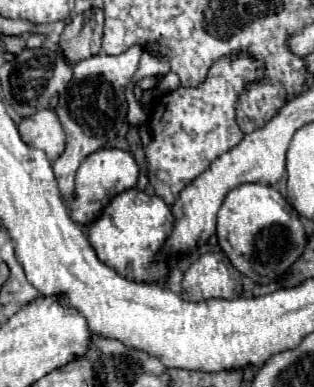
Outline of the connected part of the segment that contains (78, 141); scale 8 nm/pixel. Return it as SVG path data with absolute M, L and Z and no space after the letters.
M132 45L128 51L110 57L110 55L94 55L90 59L78 61L72 71L74 77L68 83L68 89L60 95L60 103L56 107L56 115L62 123L62 129L66 133L66 149L64 153L52 163L54 175L58 179L58 187L64 199L70 199L74 195L74 175L90 153L102 149L108 139L116 137L120 127L126 123L126 85L134 77L138 69L138 61L142 55L140 45Z

